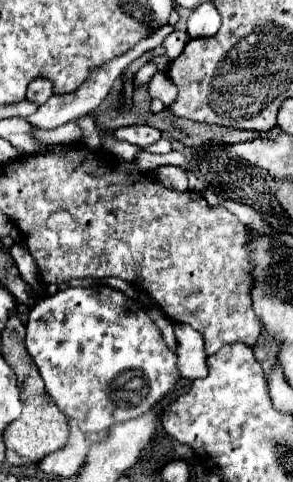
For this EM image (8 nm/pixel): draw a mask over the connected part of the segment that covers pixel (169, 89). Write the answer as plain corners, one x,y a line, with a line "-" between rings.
157,72
149,82
149,92
153,98
159,98
165,106
171,106
177,100
177,86
163,72

